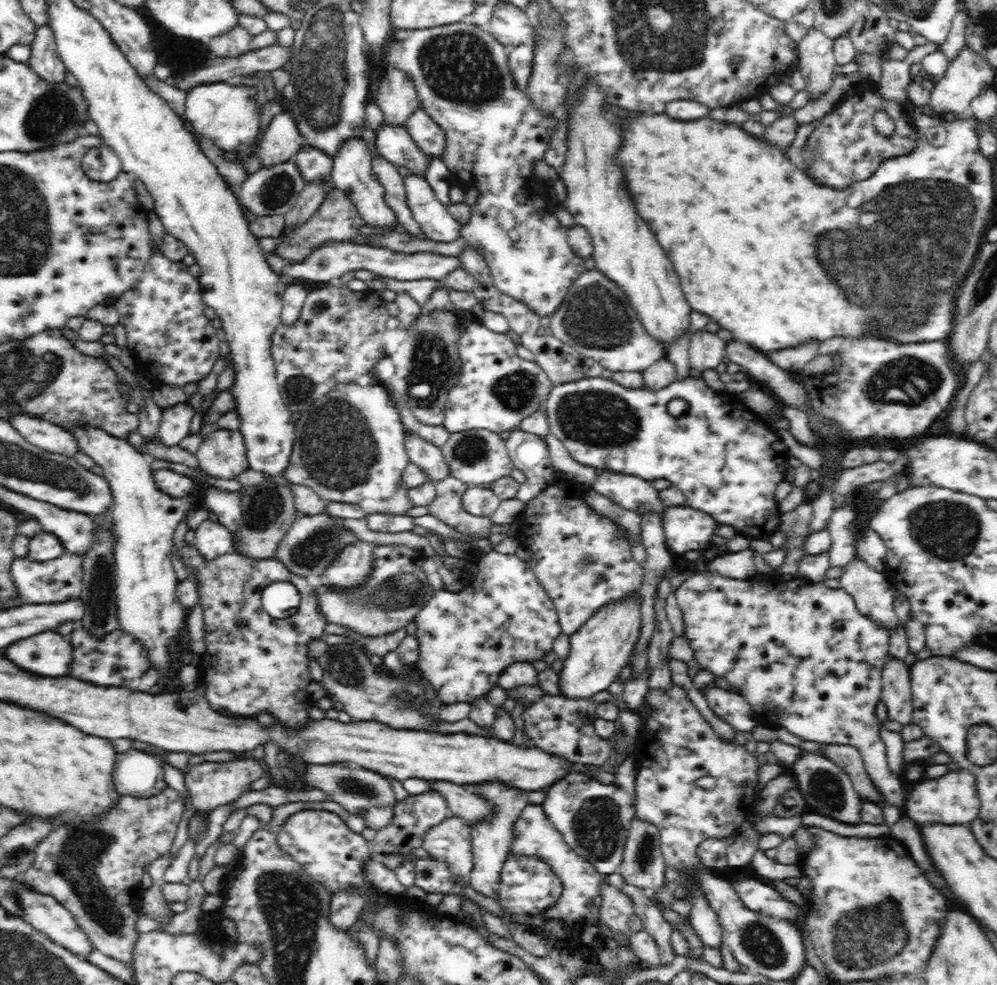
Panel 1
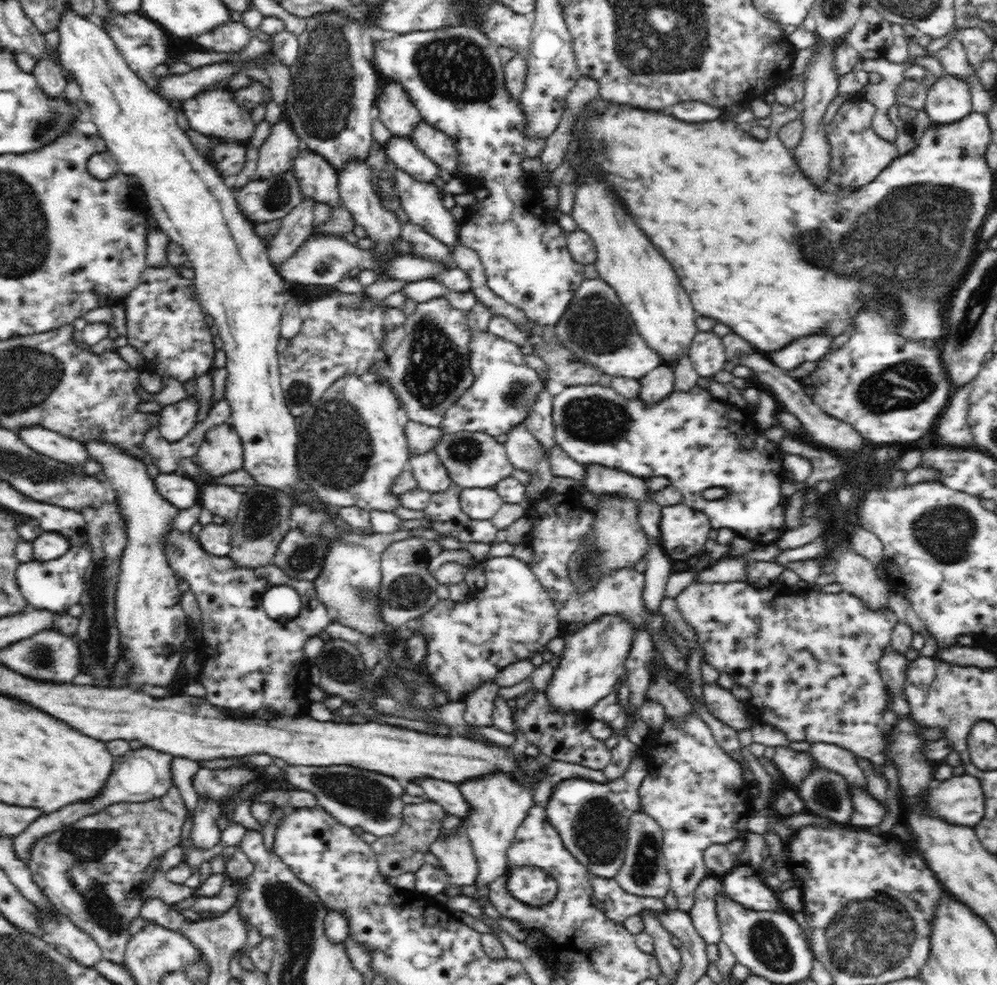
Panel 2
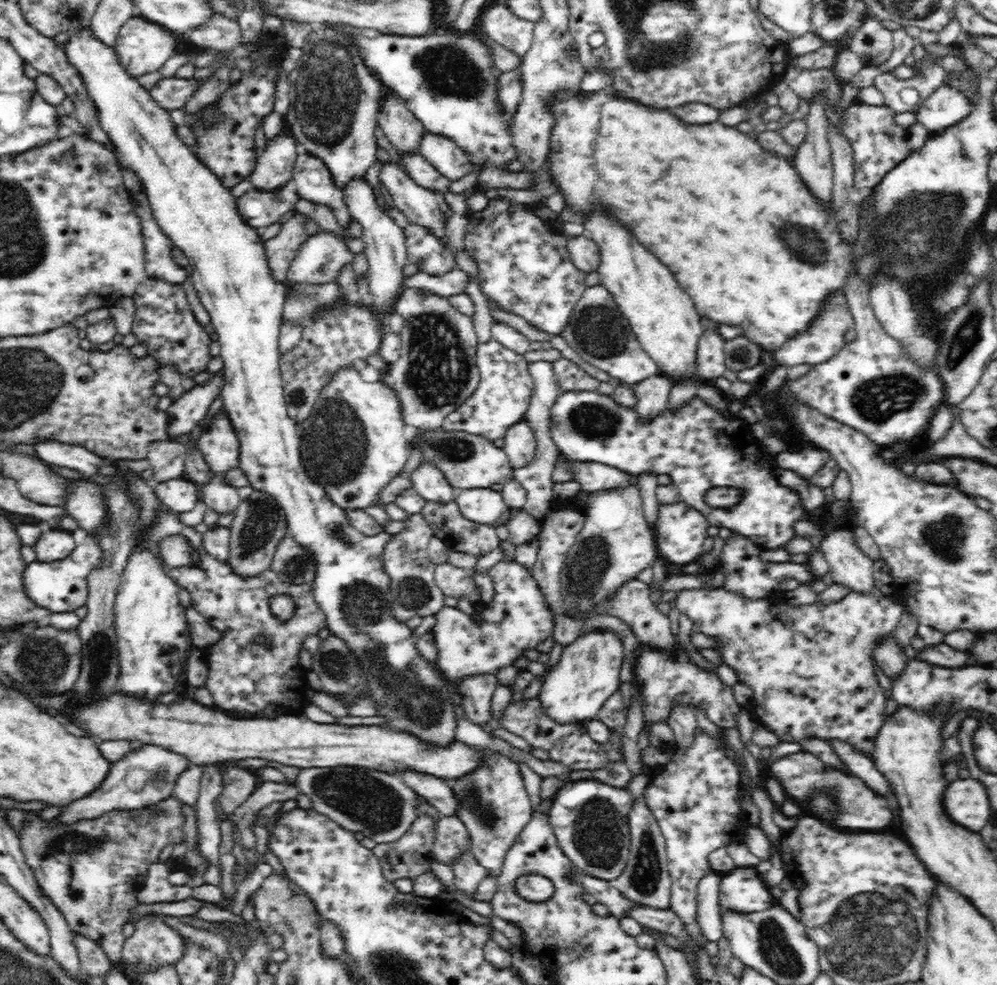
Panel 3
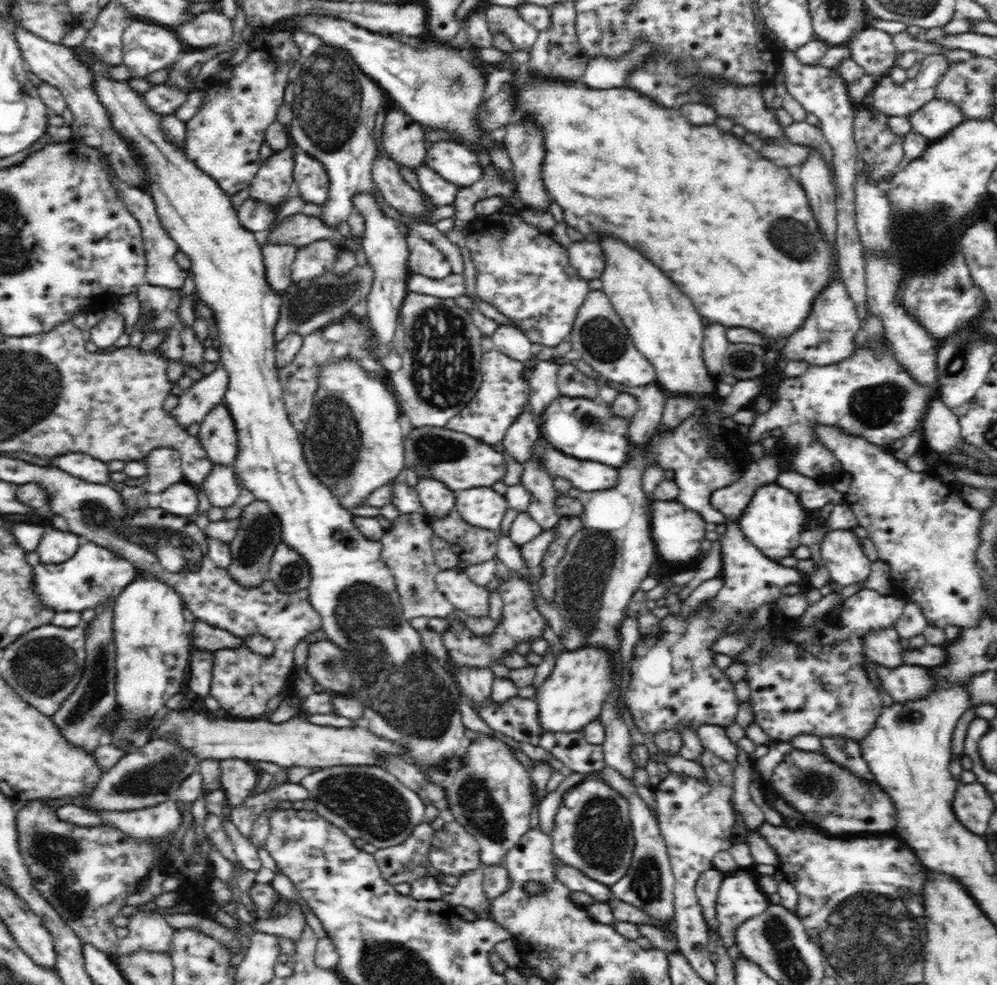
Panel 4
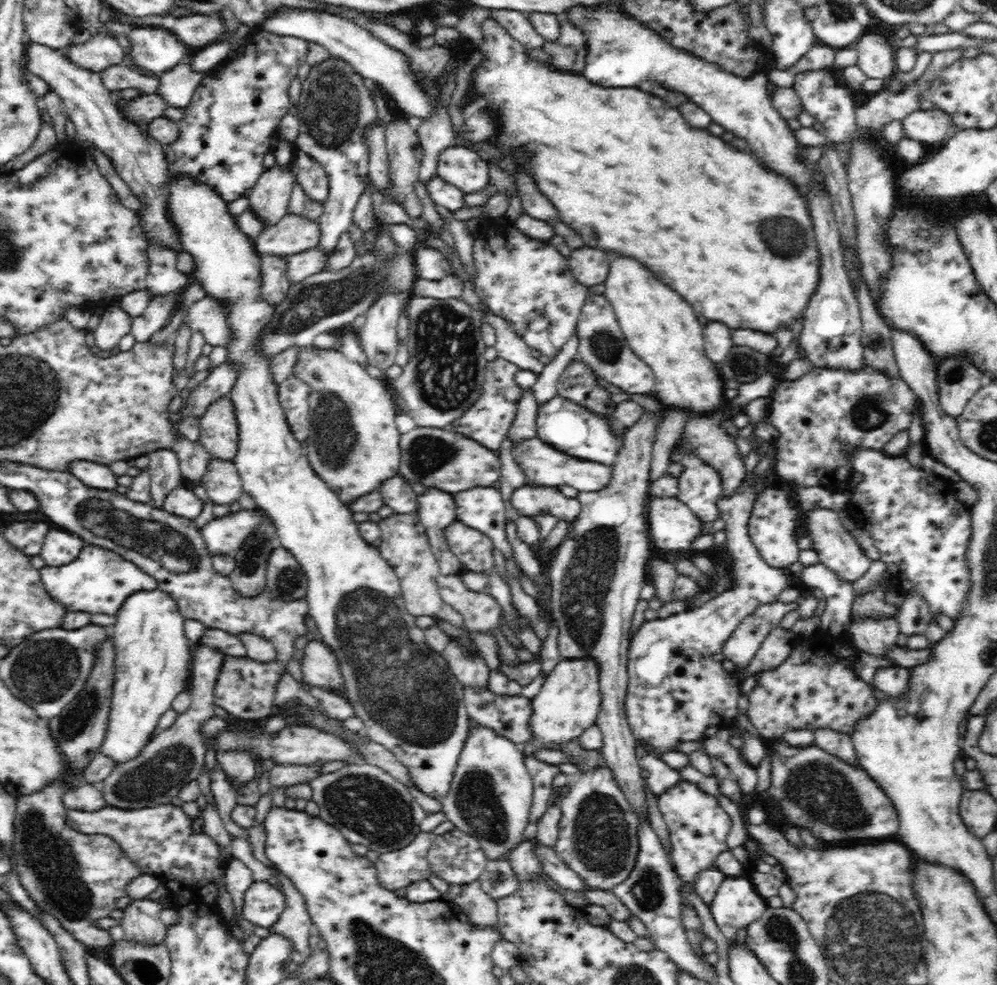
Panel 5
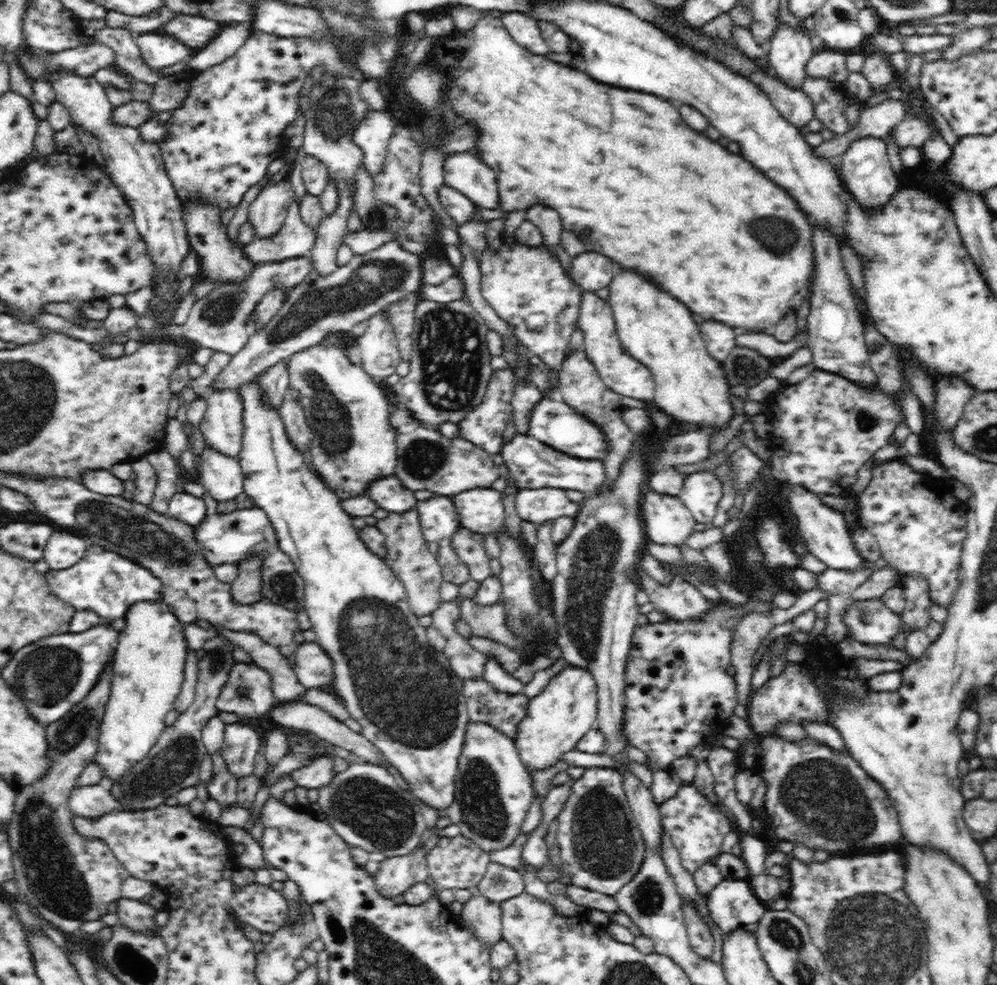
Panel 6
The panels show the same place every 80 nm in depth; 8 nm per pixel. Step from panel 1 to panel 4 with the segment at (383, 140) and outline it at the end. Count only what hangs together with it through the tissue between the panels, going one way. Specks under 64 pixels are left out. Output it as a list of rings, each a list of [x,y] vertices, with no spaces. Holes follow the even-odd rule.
[[[428,164],[418,166],[416,173],[421,188],[436,206],[453,205],[459,187],[442,178]]]

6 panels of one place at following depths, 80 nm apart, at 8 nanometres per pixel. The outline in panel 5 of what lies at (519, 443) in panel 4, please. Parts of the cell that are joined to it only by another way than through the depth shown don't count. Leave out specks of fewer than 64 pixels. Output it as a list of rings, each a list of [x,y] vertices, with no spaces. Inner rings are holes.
[[[533,389],[522,392],[516,408],[516,416],[509,428],[507,436],[512,442],[522,438],[536,437],[536,412],[539,402],[534,396]]]

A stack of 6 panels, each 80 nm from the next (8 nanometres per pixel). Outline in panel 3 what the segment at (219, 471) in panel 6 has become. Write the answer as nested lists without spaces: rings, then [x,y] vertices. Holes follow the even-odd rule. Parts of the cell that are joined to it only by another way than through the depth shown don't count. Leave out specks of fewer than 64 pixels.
[[[226,472],[214,473],[212,479],[200,488],[203,491],[200,492],[201,500],[220,515],[238,512],[242,505],[238,488],[225,480],[225,474]]]

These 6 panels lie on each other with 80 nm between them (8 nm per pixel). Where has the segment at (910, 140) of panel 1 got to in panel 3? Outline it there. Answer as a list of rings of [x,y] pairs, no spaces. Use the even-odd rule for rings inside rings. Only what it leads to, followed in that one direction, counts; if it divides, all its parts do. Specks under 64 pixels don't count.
[[[862,102],[844,108],[844,118],[840,120],[839,128],[852,146],[853,182],[858,192],[876,186],[890,169],[910,155],[906,132],[896,125],[894,115],[891,108]]]

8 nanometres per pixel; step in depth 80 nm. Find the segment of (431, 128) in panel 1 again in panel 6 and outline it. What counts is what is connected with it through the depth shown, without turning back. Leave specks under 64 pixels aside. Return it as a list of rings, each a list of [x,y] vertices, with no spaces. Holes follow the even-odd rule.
[[[454,153],[444,161],[443,167],[445,185],[468,197],[479,208],[503,207],[503,190],[496,174],[478,155]]]

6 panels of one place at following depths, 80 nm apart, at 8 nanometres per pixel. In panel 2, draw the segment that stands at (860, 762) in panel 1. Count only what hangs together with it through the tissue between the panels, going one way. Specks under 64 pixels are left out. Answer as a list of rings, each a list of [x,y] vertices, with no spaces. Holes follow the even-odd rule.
[[[810,743],[808,752],[823,768],[841,774],[849,784],[866,787],[864,772],[856,764],[856,756],[852,751],[838,745],[826,743]]]

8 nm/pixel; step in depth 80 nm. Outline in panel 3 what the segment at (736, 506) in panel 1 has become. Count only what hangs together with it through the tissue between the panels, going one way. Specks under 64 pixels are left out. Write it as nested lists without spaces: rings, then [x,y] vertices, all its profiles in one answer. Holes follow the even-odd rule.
[[[598,391],[562,392],[550,408],[550,437],[556,443],[558,450],[566,459],[585,463],[602,463],[619,468],[630,475],[637,476],[642,472],[668,474],[679,492],[680,502],[699,510],[712,526],[730,528],[734,533],[749,538],[762,551],[786,550],[796,536],[795,523],[806,517],[806,508],[797,494],[778,483],[774,472],[759,464],[764,456],[760,444],[750,434],[750,424],[732,416],[728,420],[720,420],[722,414],[716,414],[714,408],[706,406],[698,398],[692,399],[690,406],[680,409],[680,412],[662,411],[656,420],[640,423],[636,410],[616,403],[613,397],[598,393]],[[718,487],[733,487],[744,493],[744,500],[733,509],[710,508],[706,504],[708,490]]]

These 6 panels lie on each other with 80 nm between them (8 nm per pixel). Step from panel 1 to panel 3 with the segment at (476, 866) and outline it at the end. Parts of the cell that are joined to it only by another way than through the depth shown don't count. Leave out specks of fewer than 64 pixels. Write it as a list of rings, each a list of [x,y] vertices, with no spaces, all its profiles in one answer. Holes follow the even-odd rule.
[[[482,747],[482,757],[490,763],[460,779],[442,781],[454,793],[454,799],[458,803],[455,814],[469,832],[471,852],[480,866],[488,872],[486,875],[499,876],[508,849],[532,818],[532,804],[519,764],[497,751],[485,750],[485,747]]]

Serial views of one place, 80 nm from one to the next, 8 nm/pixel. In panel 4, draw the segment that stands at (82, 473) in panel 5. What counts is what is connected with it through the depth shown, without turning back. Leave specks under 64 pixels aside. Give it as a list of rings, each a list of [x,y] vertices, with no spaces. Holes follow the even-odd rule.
[[[68,453],[56,457],[52,466],[61,468],[72,476],[81,478],[89,484],[110,486],[111,472],[105,462],[96,460],[84,453]]]

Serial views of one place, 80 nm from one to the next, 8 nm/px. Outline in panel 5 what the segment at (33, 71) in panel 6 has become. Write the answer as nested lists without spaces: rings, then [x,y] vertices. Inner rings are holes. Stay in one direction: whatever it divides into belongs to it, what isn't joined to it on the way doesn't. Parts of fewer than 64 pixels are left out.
[[[98,34],[91,36],[86,44],[76,44],[64,49],[64,55],[73,64],[89,72],[100,73],[113,66],[122,65],[123,49],[118,46],[114,36]]]

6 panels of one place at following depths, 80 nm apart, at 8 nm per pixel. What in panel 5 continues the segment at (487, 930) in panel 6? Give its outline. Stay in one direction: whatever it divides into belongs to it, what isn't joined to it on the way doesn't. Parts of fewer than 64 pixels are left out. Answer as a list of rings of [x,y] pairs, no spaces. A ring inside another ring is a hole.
[[[479,880],[462,884],[462,894],[450,898],[449,902],[457,906],[458,911],[466,914],[470,923],[476,927],[484,925],[495,927],[497,923],[497,902],[480,888]]]

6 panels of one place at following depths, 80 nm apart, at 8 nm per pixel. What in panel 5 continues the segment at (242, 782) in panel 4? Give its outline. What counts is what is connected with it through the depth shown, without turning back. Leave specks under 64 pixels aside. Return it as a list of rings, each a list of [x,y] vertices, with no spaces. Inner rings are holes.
[[[220,750],[217,752],[217,760],[229,781],[236,787],[242,782],[250,782],[256,776],[256,760],[252,758],[251,750]]]

